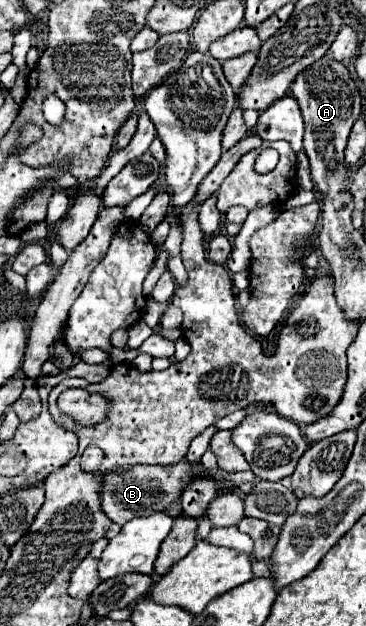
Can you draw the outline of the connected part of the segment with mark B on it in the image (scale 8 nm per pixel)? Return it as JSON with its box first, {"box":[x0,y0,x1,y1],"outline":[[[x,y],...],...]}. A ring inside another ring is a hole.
{"box":[101,458,255,526],"outline":[[[187,458],[179,460],[179,464],[173,464],[173,466],[119,468],[105,476],[105,484],[103,484],[103,492],[101,492],[101,508],[115,524],[123,526],[125,522],[137,518],[137,516],[151,516],[155,512],[165,512],[175,500],[181,498],[183,490],[191,484],[191,480],[205,478],[205,476],[209,480],[213,480],[217,486],[221,482],[233,482],[235,486],[241,486],[243,482],[251,482],[255,478],[255,474],[251,470],[249,472],[225,472],[225,470],[217,468],[217,472],[211,474],[203,466],[203,462],[189,462]]]}

